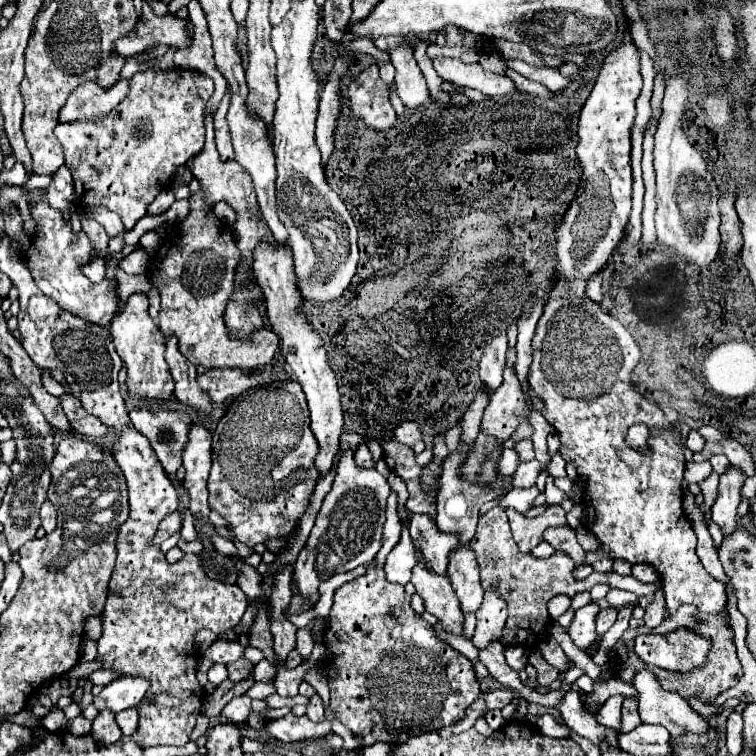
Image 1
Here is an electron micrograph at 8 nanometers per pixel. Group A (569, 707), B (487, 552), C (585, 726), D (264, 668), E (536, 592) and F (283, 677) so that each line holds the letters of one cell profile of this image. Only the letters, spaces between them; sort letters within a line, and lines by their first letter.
A C
B E
D
F

